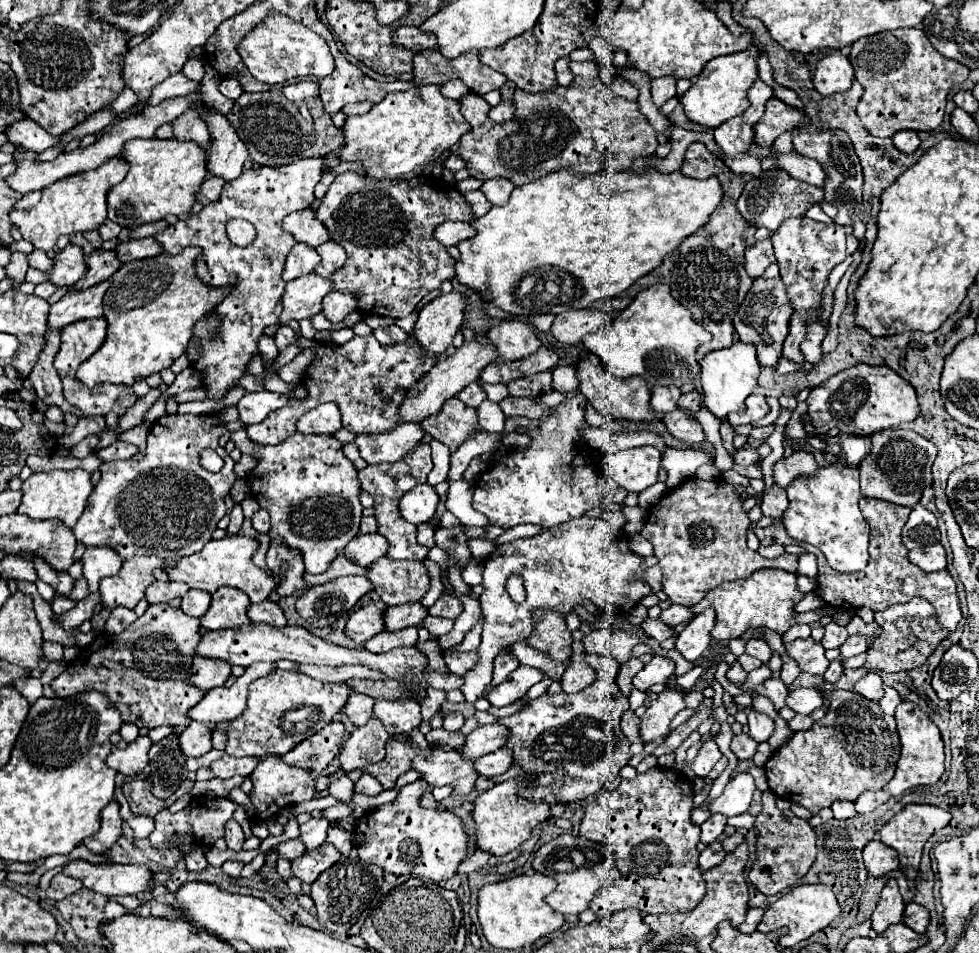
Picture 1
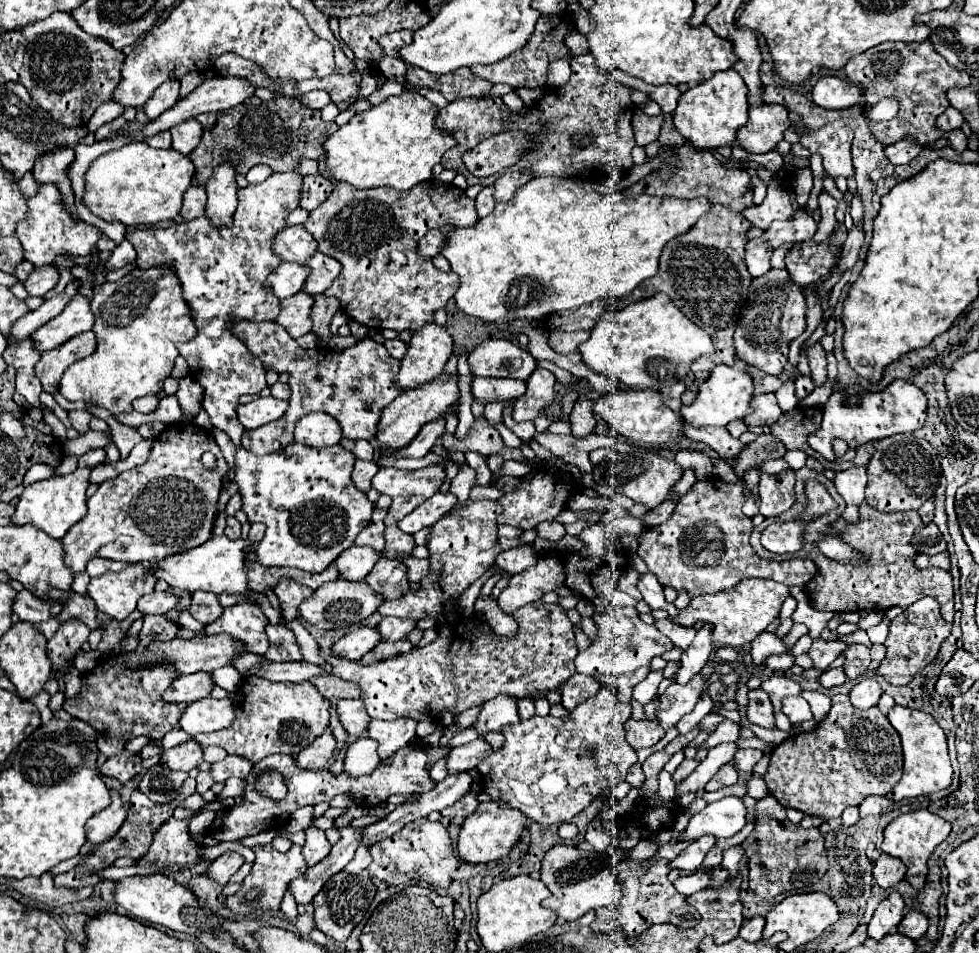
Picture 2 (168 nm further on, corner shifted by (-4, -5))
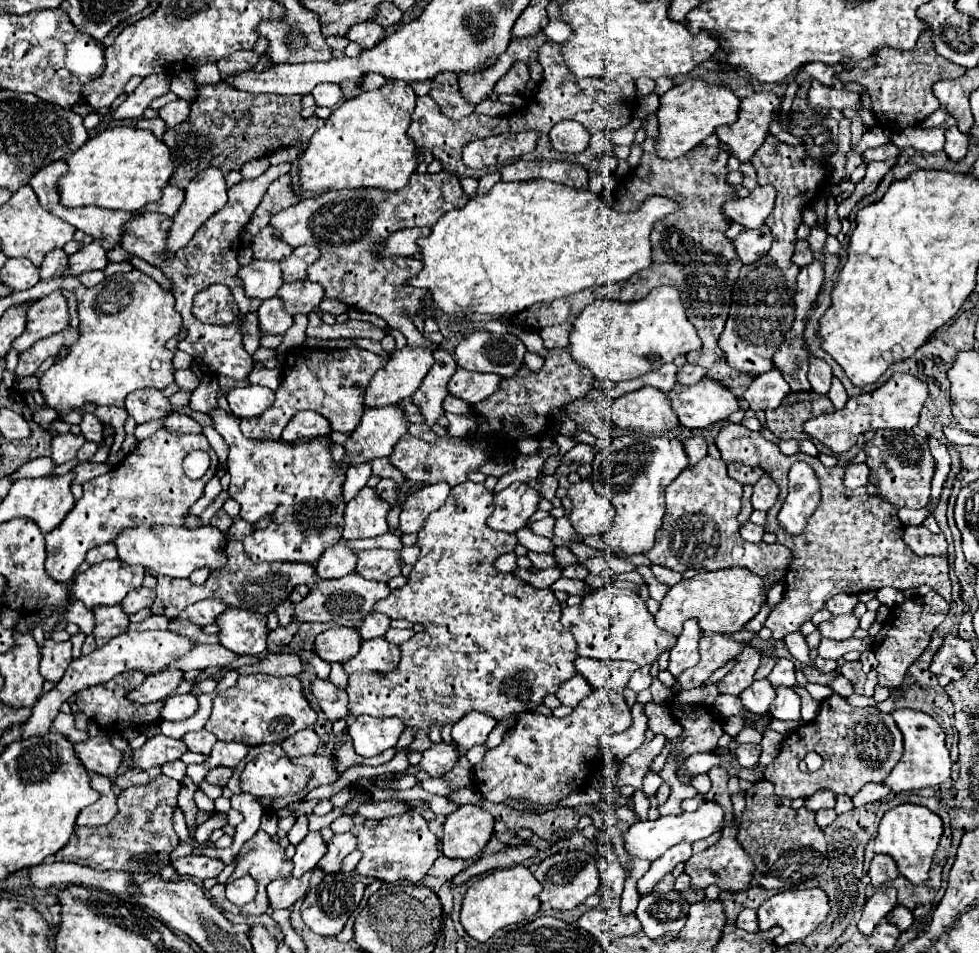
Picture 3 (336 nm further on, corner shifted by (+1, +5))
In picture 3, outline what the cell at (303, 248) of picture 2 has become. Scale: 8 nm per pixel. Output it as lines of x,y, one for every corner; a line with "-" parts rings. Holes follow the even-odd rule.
266,225
260,229
260,233
252,239
252,253
254,259
266,259
266,261
282,261
292,253
292,247
286,245
282,239
274,237
274,229

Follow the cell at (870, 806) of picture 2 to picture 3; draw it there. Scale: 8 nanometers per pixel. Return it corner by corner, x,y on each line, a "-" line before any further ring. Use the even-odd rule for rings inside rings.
864,785
854,797
852,797
852,801
854,801
854,805
856,807
862,807
862,805
866,805
866,803
874,803
874,801
880,801
882,797
886,797
890,793
890,789
886,787
886,785

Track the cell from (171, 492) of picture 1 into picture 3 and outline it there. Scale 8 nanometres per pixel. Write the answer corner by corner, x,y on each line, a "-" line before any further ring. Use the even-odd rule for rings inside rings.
164,429
152,433
148,439
140,441
136,449
114,467
114,471
82,485
82,499
76,501
74,509
54,531
46,533
46,573
54,581
66,583
74,577
78,565
86,559
86,553
92,547
114,541
124,527
182,525
182,517
188,513
190,505
202,497
204,485
216,475
216,471
218,457
206,437
174,437
-
194,449
208,451
212,457
206,475
196,481
188,479
182,469
182,459

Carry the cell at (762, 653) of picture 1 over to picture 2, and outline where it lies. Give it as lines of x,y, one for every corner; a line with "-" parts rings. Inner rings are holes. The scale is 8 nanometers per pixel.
785,653
785,655
771,655
769,659
765,659
765,667
771,671
787,671
793,665
793,655

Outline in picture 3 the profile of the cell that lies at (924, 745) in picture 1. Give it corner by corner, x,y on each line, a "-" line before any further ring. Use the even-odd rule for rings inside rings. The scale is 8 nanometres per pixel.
894,709
892,717
904,735
904,755
900,757
892,773
886,777
884,785
888,785
894,793
900,793
944,783
950,777
950,755
944,743
944,731
938,721
922,711
912,709

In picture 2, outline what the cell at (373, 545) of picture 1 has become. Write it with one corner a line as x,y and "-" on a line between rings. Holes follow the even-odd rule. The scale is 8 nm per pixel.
353,545
353,547
349,547
345,553
341,553
337,557
335,565
341,571
341,575
345,575
345,579
365,581
365,577
369,575
369,571
373,569
373,565
377,563
379,557
381,555
375,549

